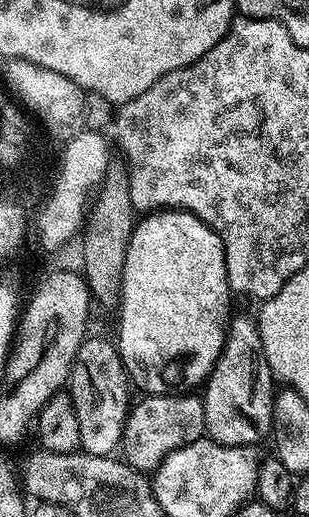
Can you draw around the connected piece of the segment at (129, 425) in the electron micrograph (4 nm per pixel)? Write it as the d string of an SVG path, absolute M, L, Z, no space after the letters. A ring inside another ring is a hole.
M162 393L145 395L141 402L130 408L125 417L125 426L121 436L121 449L124 460L133 469L155 471L179 447L187 443L195 443L200 437L206 436L205 403L197 395L178 395Z

